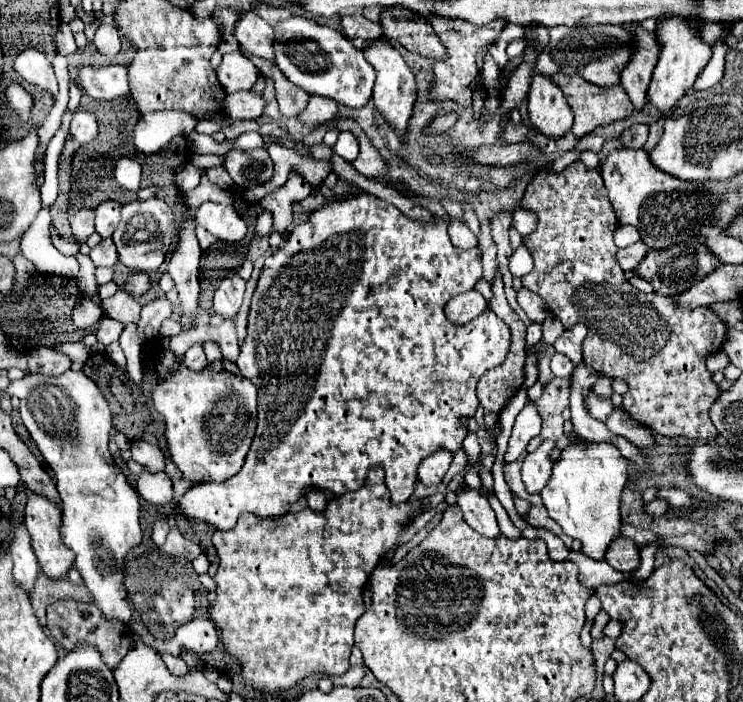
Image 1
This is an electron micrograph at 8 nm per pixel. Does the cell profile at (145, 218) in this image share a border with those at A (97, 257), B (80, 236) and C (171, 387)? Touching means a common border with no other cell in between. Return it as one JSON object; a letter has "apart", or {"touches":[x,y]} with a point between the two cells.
{"A":{"touches":[115,248]},"B":"apart","C":"apart"}

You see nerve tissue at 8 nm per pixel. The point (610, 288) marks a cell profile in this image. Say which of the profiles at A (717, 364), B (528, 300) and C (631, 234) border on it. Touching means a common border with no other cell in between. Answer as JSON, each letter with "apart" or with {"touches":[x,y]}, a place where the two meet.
{"A":{"touches":[705,362]},"B":{"touches":[540,296]},"C":{"touches":[614,235]}}

